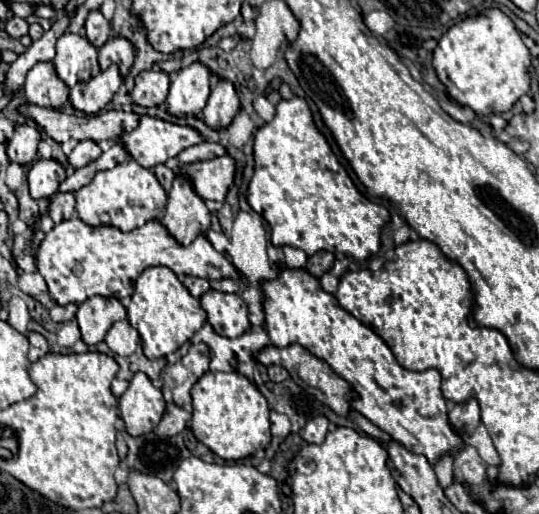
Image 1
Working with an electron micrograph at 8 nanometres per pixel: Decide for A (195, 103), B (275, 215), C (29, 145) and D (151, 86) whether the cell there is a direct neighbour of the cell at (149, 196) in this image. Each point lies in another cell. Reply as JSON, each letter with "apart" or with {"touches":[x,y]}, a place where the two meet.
{"A":"apart","B":"apart","C":"apart","D":"apart"}

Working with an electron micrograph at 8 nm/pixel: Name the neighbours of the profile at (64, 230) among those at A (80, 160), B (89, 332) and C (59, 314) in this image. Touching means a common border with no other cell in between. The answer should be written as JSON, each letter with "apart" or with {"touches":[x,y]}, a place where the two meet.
{"A":"apart","B":{"touches":[100,295]},"C":{"touches":[67,303]}}

